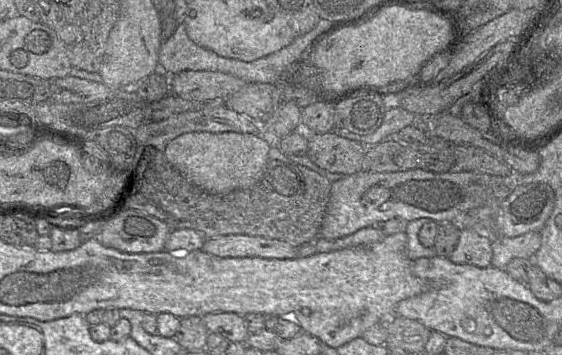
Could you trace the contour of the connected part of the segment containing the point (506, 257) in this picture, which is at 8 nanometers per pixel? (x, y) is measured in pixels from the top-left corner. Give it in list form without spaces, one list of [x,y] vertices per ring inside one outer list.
[[[532,231],[524,235],[509,238],[495,237],[491,242],[491,266],[505,269],[514,258],[534,259],[542,244],[541,231]]]

